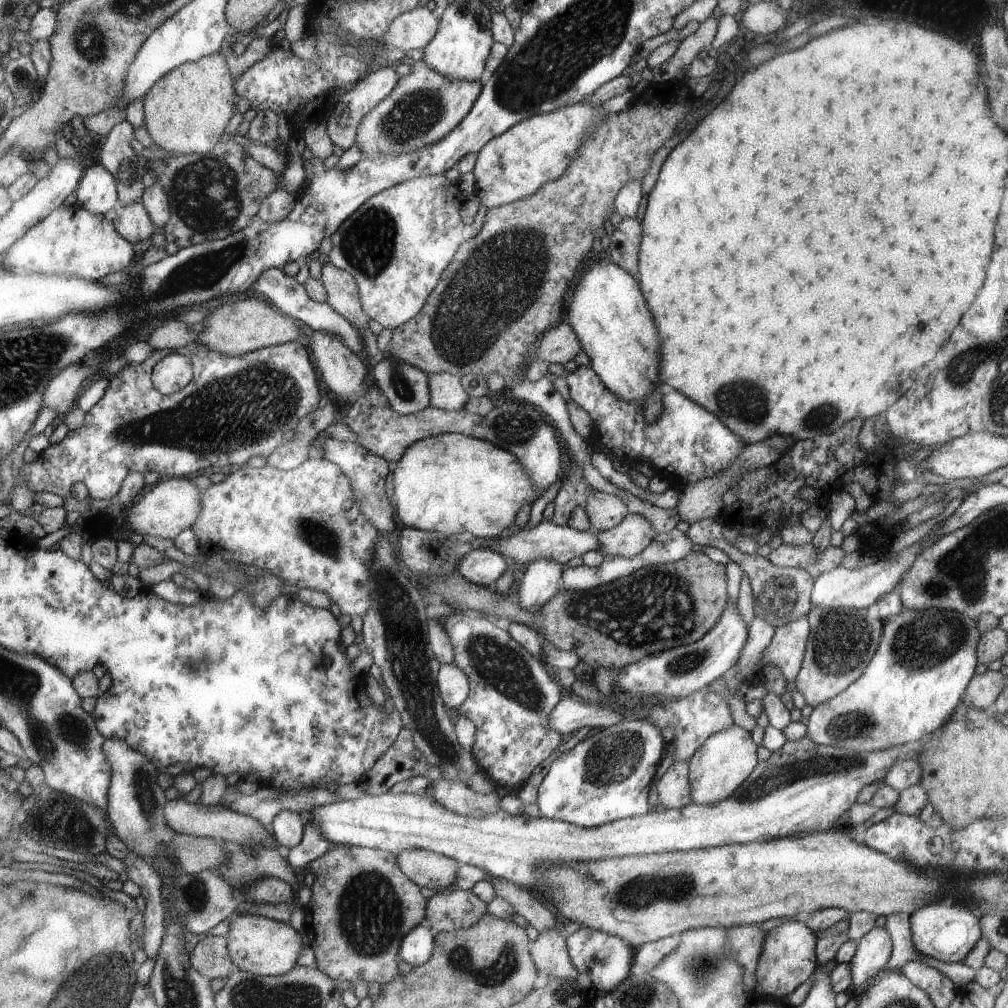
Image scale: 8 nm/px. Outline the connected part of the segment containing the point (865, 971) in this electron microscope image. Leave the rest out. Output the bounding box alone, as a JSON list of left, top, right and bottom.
[850,922,892,986]

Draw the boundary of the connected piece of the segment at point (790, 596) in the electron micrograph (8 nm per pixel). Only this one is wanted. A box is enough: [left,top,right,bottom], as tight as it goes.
[716,538,816,628]

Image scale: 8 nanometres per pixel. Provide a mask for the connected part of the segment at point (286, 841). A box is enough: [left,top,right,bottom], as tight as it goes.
[269,809,304,851]

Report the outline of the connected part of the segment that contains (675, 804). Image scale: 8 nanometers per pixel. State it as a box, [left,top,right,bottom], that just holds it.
[657,761,693,809]

